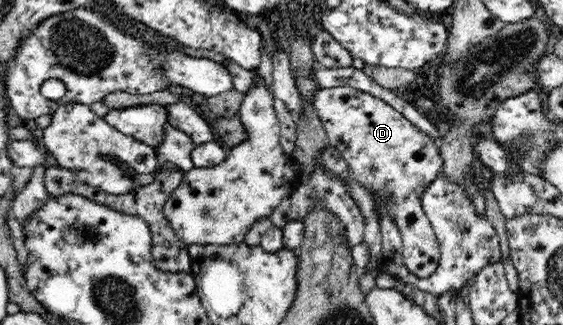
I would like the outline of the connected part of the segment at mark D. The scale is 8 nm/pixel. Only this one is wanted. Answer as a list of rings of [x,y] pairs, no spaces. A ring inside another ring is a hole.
[[[350,86],[318,88],[313,93],[311,106],[325,127],[329,139],[328,143],[348,162],[354,180],[360,182],[368,190],[368,194],[372,196],[376,217],[380,219],[382,214],[384,216],[388,214],[388,216],[394,218],[396,227],[401,234],[403,248],[401,255],[407,269],[420,278],[430,277],[438,267],[440,250],[438,238],[421,206],[420,196],[424,189],[430,185],[430,182],[434,181],[436,176],[441,173],[443,161],[439,148],[434,144],[435,141],[422,133],[388,102],[374,97],[371,93]],[[378,202],[382,204],[380,211],[375,209]]]

